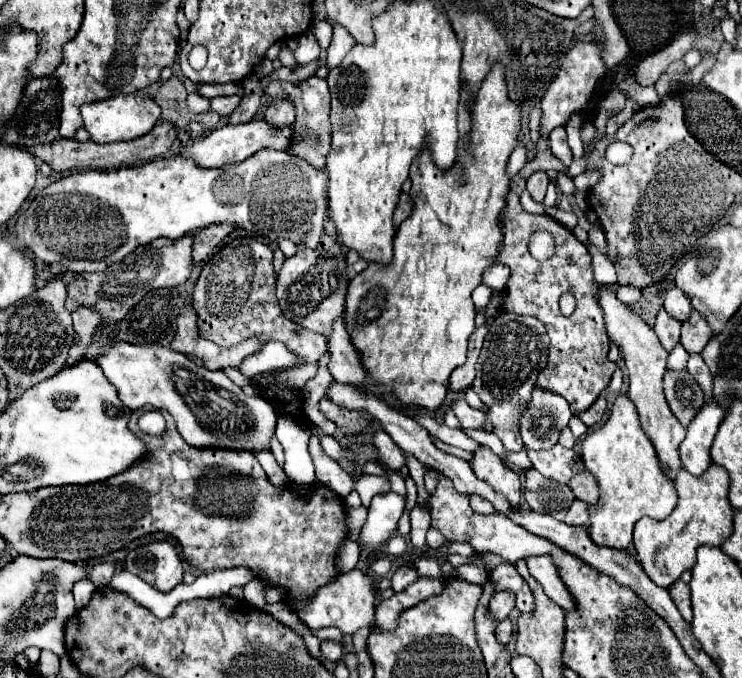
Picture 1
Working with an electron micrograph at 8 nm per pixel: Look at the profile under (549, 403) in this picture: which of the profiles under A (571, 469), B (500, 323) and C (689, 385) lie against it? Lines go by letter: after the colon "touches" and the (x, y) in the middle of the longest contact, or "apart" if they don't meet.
A: touches (541, 449)
B: touches (520, 417)
C: apart

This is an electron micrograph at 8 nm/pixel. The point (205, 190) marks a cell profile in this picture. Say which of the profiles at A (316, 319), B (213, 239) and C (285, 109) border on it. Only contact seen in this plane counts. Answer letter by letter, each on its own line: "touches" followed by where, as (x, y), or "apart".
A: touches (307, 244)
B: touches (216, 223)
C: touches (273, 126)

